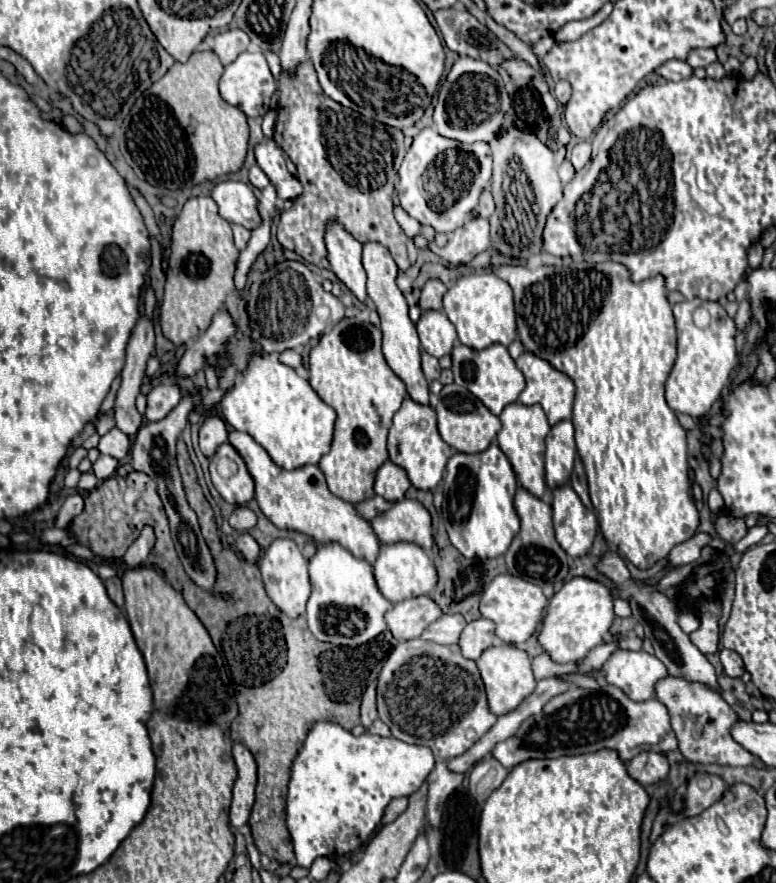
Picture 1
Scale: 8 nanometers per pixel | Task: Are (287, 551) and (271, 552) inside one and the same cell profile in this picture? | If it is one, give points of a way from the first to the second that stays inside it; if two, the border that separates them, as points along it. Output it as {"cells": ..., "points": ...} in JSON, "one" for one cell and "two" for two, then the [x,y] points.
{"cells":"one","points":[[279,551]]}

